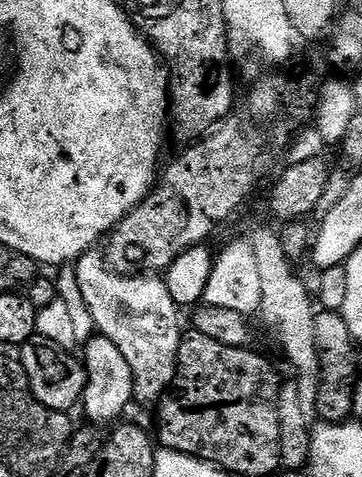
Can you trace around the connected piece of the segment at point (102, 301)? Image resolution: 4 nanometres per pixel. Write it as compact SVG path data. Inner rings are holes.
M88 250L75 260L78 289L82 289L82 297L90 309L90 317L94 317L97 332L114 341L118 353L126 357L126 365L132 370L135 402L155 404L176 376L176 358L182 338L181 312L163 278L152 273L117 275L106 266L105 256L97 251Z

